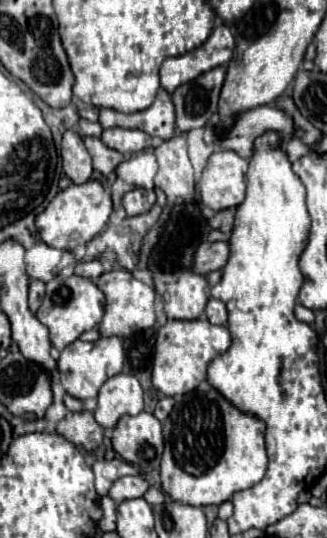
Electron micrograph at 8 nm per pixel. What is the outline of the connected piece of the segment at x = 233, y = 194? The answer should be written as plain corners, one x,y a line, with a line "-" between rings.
216,150
212,152
212,156
208,158
200,184
198,184
198,192
200,192
200,202
218,212
218,210
226,210
226,208
236,208
242,200
244,200
244,192
246,192
246,170
248,170
248,160
240,158
234,150

